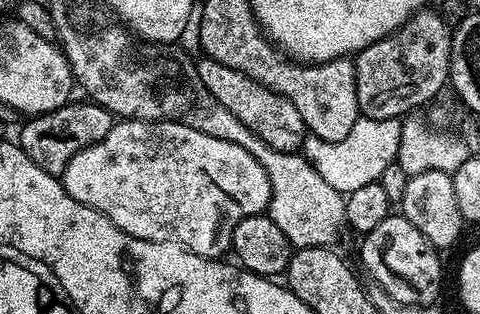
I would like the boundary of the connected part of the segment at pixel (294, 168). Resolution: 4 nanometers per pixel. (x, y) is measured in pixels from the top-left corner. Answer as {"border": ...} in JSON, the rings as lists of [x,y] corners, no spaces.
{"border":[[[217,106],[211,107],[211,109],[210,112],[196,120],[196,126],[202,132],[211,134],[212,138],[224,138],[224,142],[236,142],[236,146],[244,146],[244,150],[248,150],[248,154],[252,154],[252,158],[256,158],[256,162],[260,162],[260,166],[264,166],[264,170],[268,174],[268,182],[272,186],[268,215],[272,218],[272,222],[276,222],[276,226],[280,226],[280,231],[287,236],[288,242],[294,245],[295,249],[328,248],[337,245],[338,235],[341,234],[342,228],[347,227],[346,196],[332,190],[332,186],[328,186],[328,182],[324,182],[324,178],[320,178],[320,174],[316,174],[316,170],[306,161],[305,156],[298,152],[272,150],[267,144],[260,142],[260,138],[256,138],[256,134],[252,134],[252,130],[248,130],[248,126],[244,126],[244,122],[240,122],[240,118],[228,114],[228,110]]]}

